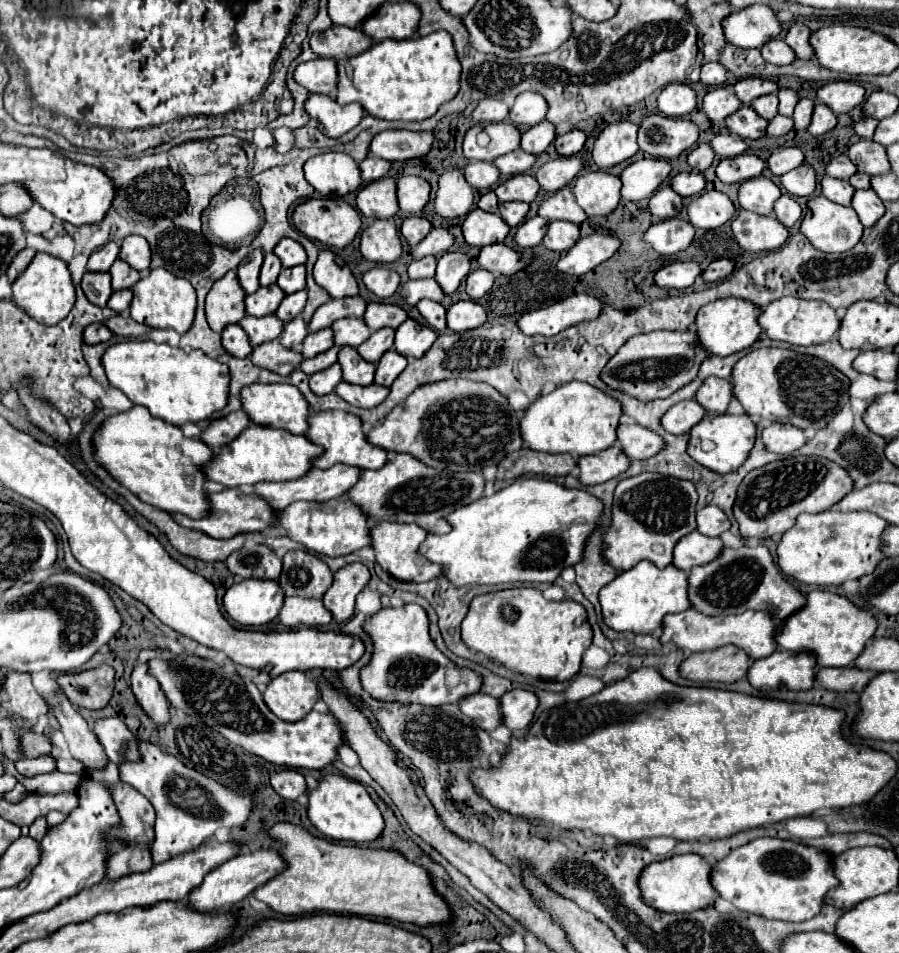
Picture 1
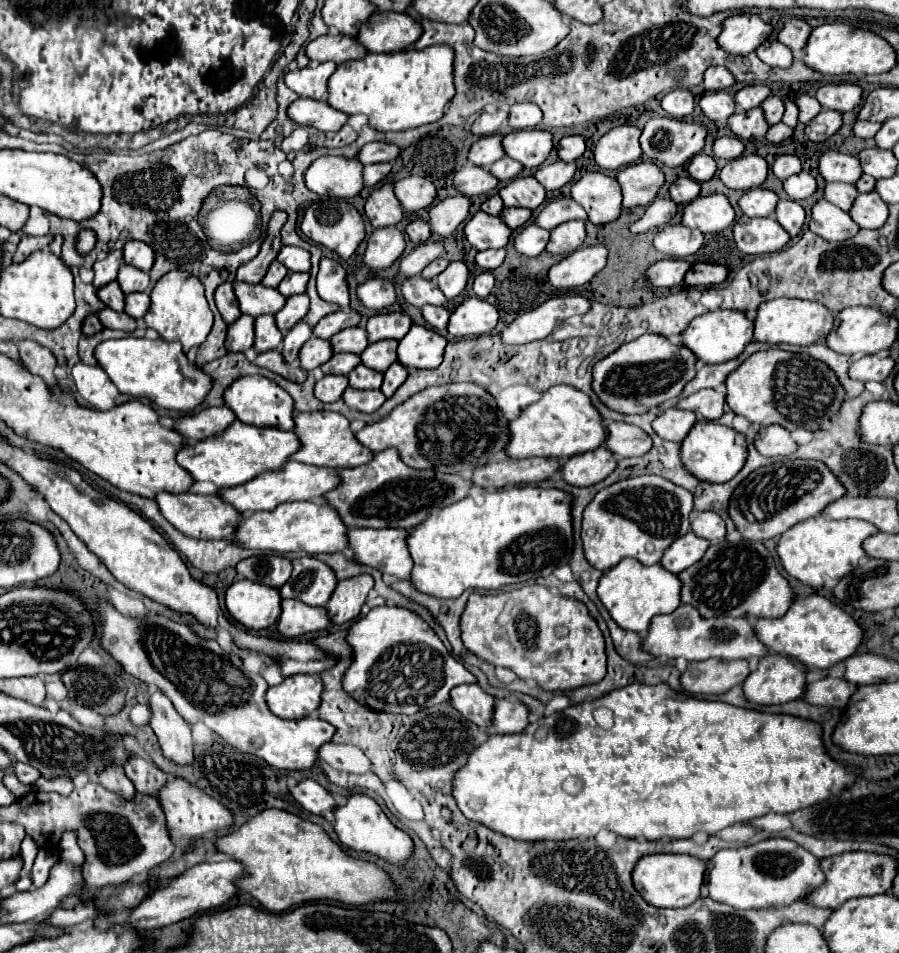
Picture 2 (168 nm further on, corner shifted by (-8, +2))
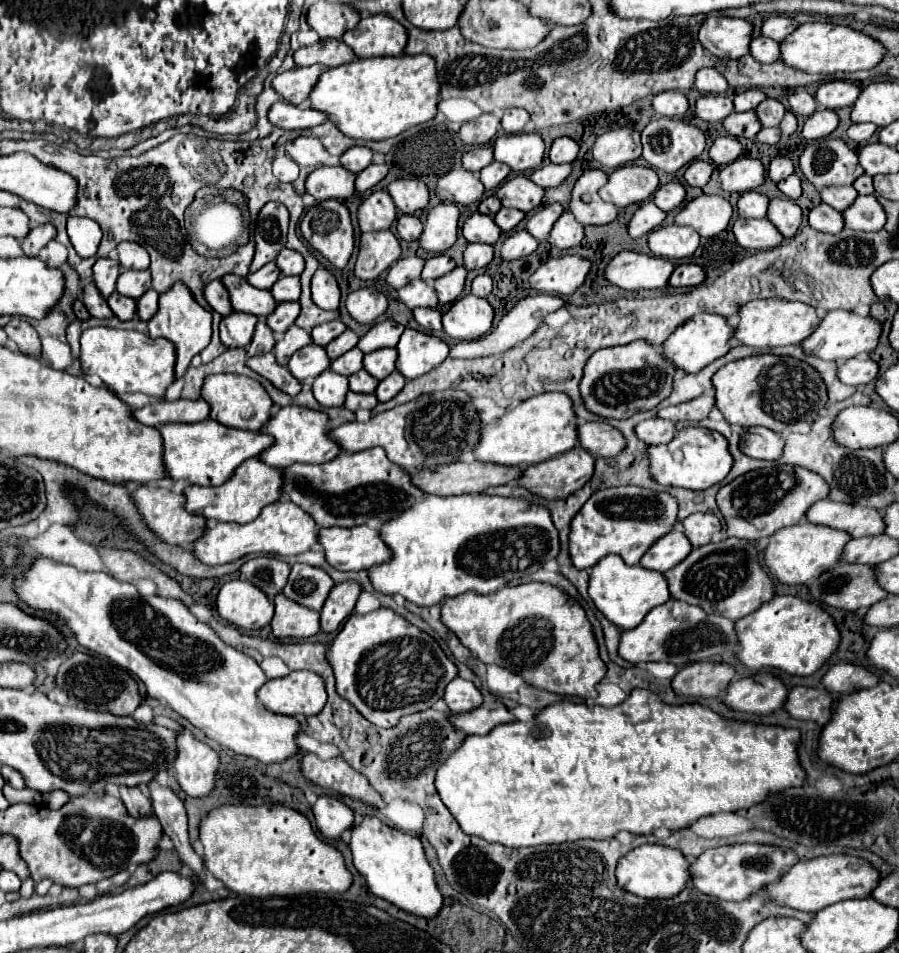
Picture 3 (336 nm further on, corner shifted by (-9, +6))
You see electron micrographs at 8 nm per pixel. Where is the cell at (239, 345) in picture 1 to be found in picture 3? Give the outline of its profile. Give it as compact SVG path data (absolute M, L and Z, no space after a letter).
M233 312L221 320L221 342L227 348L241 348L247 346L253 338L257 318L245 312Z

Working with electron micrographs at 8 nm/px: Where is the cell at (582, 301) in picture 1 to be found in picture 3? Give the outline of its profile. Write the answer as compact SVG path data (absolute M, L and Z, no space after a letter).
M537 294L537 296L529 296L529 298L523 298L511 312L507 312L501 322L483 338L477 338L477 340L471 340L471 342L459 342L451 348L451 354L453 358L481 358L481 356L493 356L493 354L501 354L509 348L513 348L515 344L519 344L521 340L525 340L527 336L531 336L539 326L541 322L545 320L545 316L549 316L551 312L559 310L565 306L565 300L559 298L559 296L551 296L551 294Z

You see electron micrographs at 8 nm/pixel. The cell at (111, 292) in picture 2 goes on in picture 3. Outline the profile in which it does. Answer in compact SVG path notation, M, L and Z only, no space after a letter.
M113 292L107 298L107 304L119 320L131 320L135 316L135 304L137 302L133 298L127 298L127 296L121 296L119 292Z

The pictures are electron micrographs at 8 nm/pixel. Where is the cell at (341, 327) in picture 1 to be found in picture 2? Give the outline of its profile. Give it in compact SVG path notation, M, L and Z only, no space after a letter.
M346 328L344 332L338 332L336 336L330 338L332 350L334 352L352 352L352 354L362 354L364 348L368 346L368 338L364 328Z

